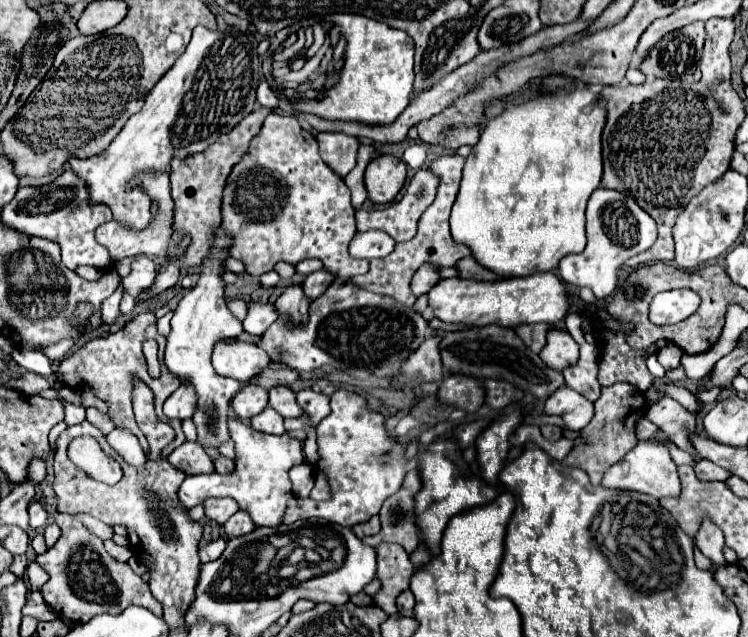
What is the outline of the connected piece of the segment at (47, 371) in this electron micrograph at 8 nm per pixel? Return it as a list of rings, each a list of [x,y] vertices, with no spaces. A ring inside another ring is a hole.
[[[14,348],[12,358],[28,372],[34,372],[42,378],[54,378],[54,368],[50,360],[46,360],[44,354],[34,352],[34,350],[24,350],[24,348]]]

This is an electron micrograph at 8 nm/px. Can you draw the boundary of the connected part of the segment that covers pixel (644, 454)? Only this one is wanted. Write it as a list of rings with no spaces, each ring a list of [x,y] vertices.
[[[638,442],[618,464],[610,466],[602,478],[602,486],[606,488],[622,488],[634,490],[642,494],[650,494],[654,498],[678,498],[680,496],[680,480],[676,474],[676,464],[664,444],[658,442]]]

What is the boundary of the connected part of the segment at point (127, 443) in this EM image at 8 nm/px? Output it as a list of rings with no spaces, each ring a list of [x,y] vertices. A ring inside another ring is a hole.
[[[118,428],[118,430],[112,430],[108,434],[108,442],[110,446],[132,466],[142,466],[144,464],[144,452],[142,452],[142,446],[136,438],[136,434],[132,434],[130,430],[124,430],[124,428]]]

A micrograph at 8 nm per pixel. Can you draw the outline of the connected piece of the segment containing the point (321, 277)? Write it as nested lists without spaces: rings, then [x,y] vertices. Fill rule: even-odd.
[[[326,268],[318,270],[318,272],[312,272],[310,276],[306,276],[304,280],[304,292],[310,300],[316,300],[320,294],[326,292],[326,288],[334,282],[334,274],[328,272]]]

